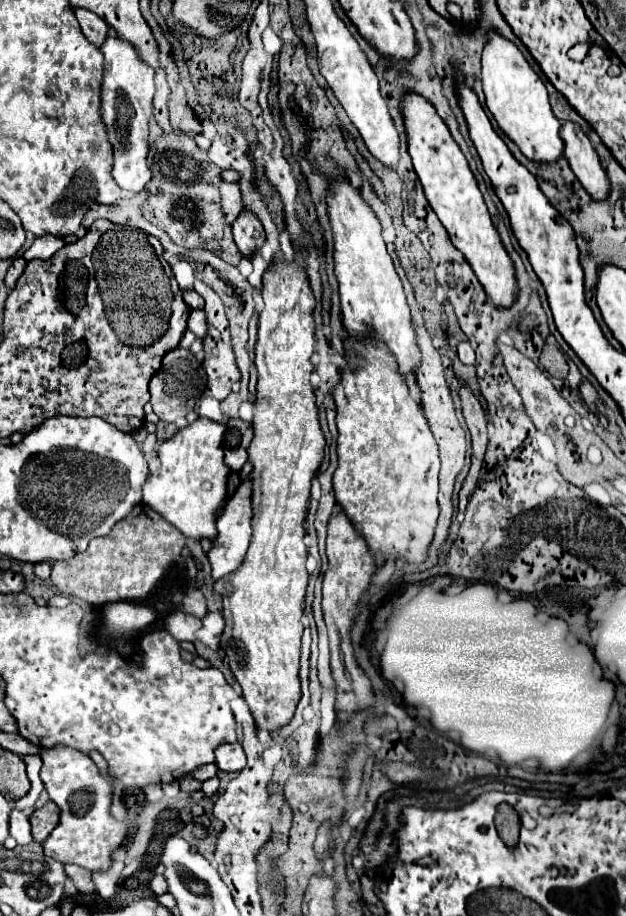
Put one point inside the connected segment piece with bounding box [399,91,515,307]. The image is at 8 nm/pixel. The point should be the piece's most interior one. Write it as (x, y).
(450, 188)

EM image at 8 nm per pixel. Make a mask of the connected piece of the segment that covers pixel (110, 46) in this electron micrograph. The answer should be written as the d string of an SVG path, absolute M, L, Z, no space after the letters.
M107 37L101 45L105 55L105 75L101 89L101 117L105 119L109 141L113 143L113 179L125 193L139 193L151 179L151 171L147 167L147 151L149 151L149 117L153 111L153 95L155 71L141 61L137 51L129 41L119 37Z

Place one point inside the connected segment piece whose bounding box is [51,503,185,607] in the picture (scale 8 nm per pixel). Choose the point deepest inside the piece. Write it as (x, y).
(126, 564)

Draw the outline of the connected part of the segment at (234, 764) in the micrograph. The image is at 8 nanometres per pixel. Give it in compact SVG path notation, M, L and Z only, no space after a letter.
M227 743L227 745L217 747L215 765L221 771L229 771L229 773L241 771L245 767L245 751L243 751L241 743Z

